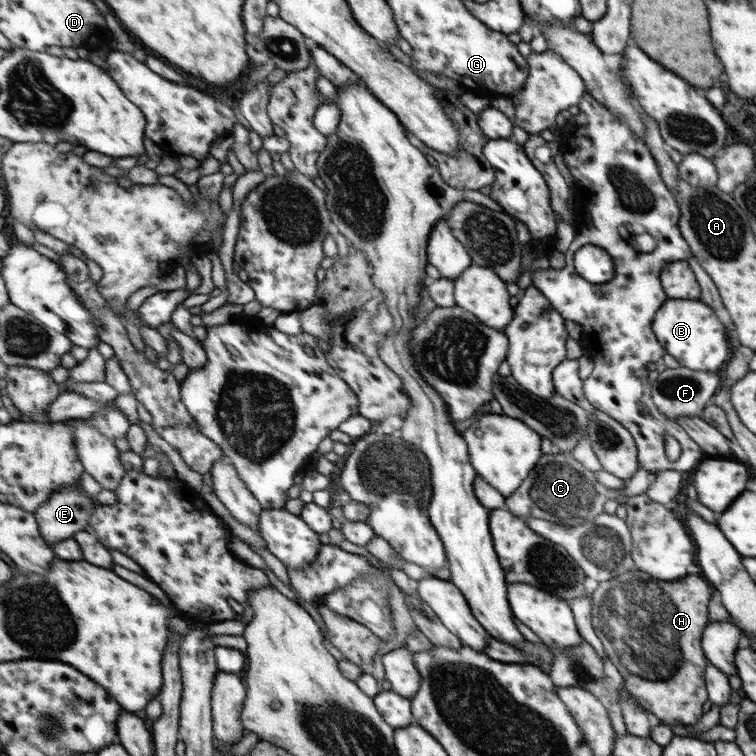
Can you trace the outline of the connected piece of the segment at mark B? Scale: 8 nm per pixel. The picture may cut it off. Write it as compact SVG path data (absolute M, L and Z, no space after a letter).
M665 300L656 310L652 321L653 334L669 356L673 356L680 367L691 371L712 373L727 360L727 342L721 322L715 318L711 308L697 300Z

